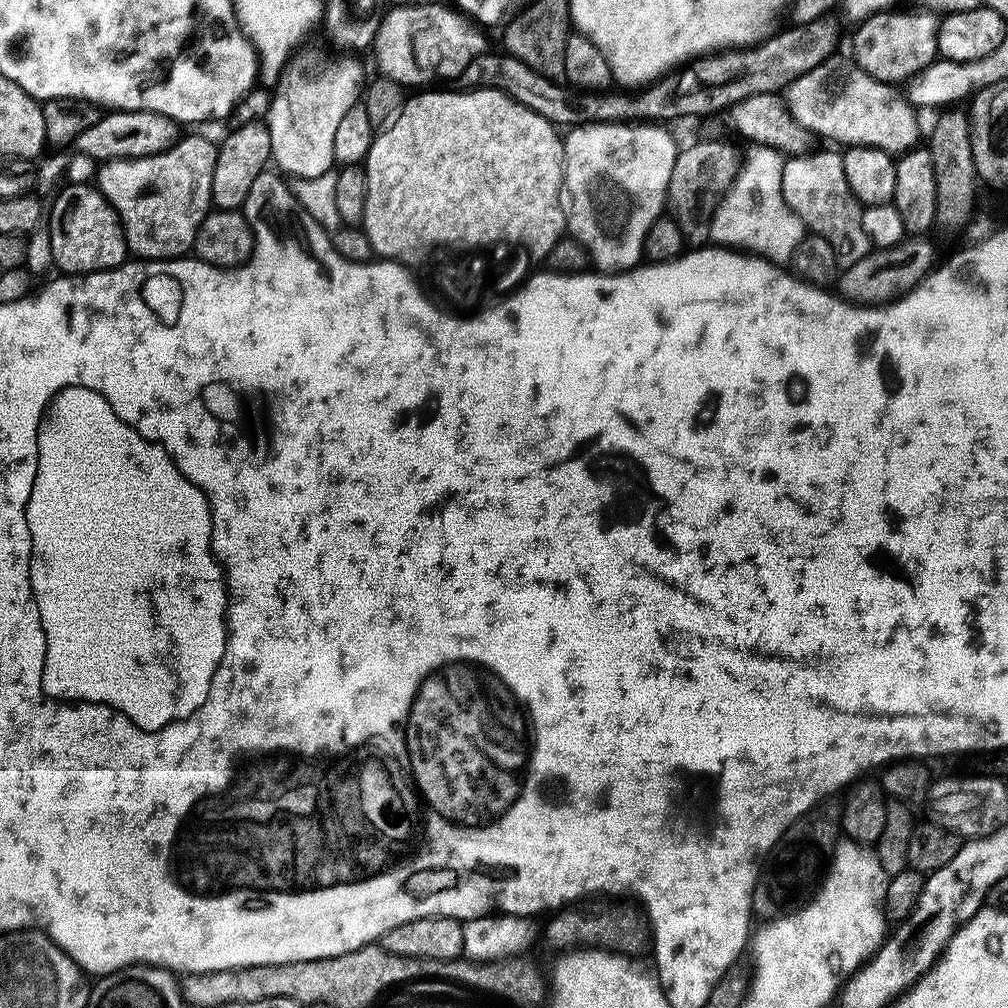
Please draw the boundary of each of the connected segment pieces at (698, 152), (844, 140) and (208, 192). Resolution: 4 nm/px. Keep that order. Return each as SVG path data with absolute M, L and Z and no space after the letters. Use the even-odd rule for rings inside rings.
M704 140L701 144L692 144L689 148L681 147L676 154L674 170L668 183L667 211L676 221L685 245L689 249L705 247L712 234L712 216L724 193L732 187L732 181L738 171L738 156L720 140Z
M833 58L814 66L802 78L798 78L786 89L786 103L792 116L803 128L807 128L817 137L829 136L843 146L859 146L861 148L877 148L883 152L905 154L913 151L920 140L920 124L916 121L917 109L909 104L903 95L896 93L891 84L883 84L866 74L851 59Z
M187 136L177 140L173 148L153 156L143 156L137 160L109 160L99 165L99 190L112 203L112 209L120 215L129 253L141 261L179 260L187 257L193 251L198 226L202 226L213 207L212 183L217 145L211 144L204 136Z

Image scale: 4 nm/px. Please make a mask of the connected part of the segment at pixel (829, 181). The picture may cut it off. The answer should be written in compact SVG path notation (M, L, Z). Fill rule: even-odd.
M818 152L793 156L785 159L782 170L782 198L794 214L803 222L805 229L813 236L826 238L834 249L834 258L838 258L841 269L854 266L854 262L862 262L869 252L873 251L872 239L866 234L866 226L862 226L864 208L854 198L850 184L846 182L843 155L836 152Z

